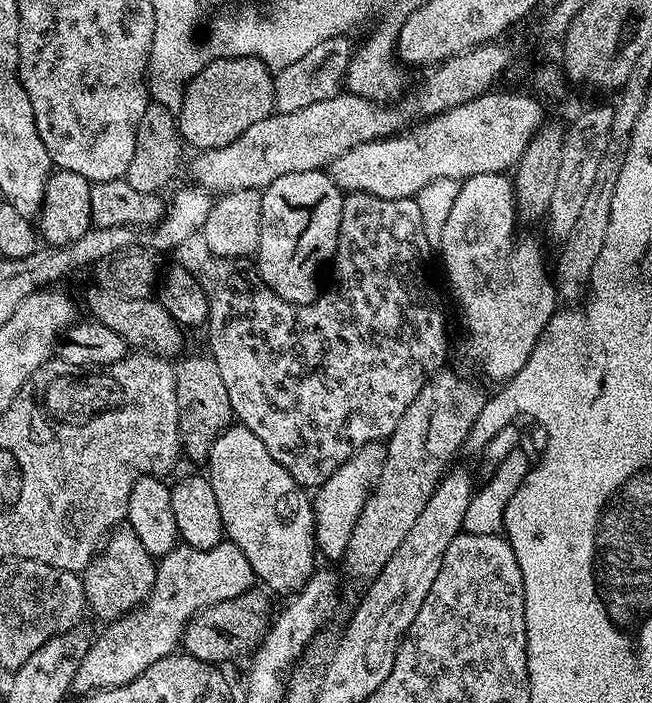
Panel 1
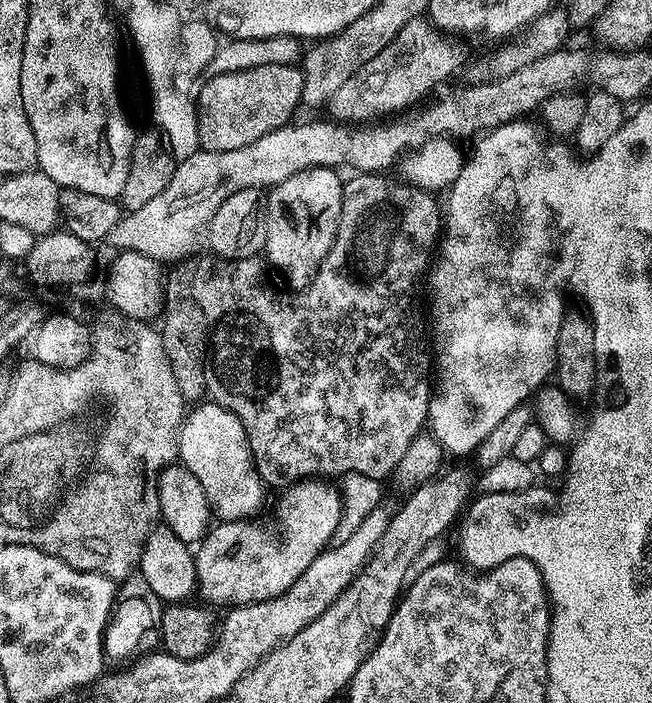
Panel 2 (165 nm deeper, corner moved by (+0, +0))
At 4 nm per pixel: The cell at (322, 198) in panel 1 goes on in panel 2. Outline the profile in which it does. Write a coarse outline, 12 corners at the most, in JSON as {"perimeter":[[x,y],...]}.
{"perimeter":[[311,168],[267,193],[266,256],[293,289],[336,241],[345,185]]}

